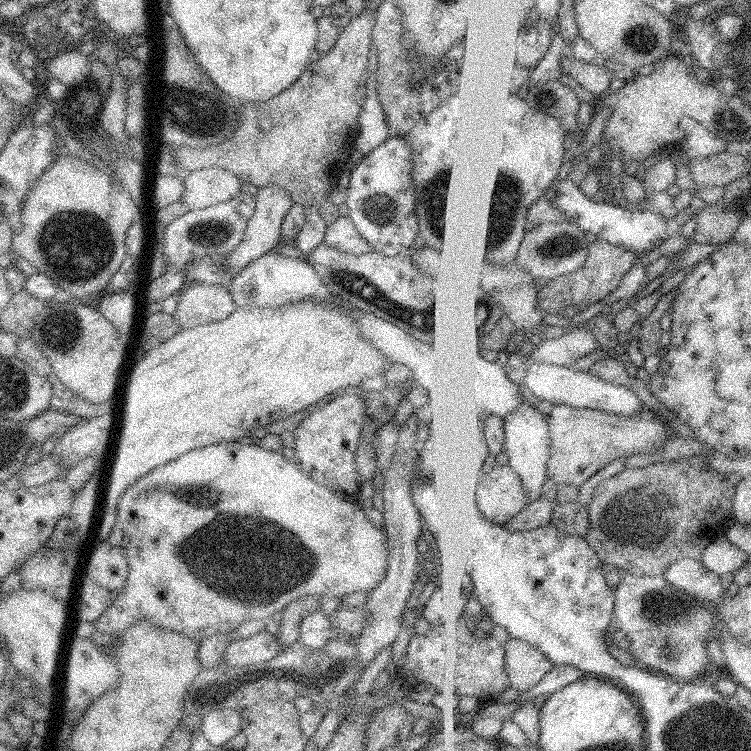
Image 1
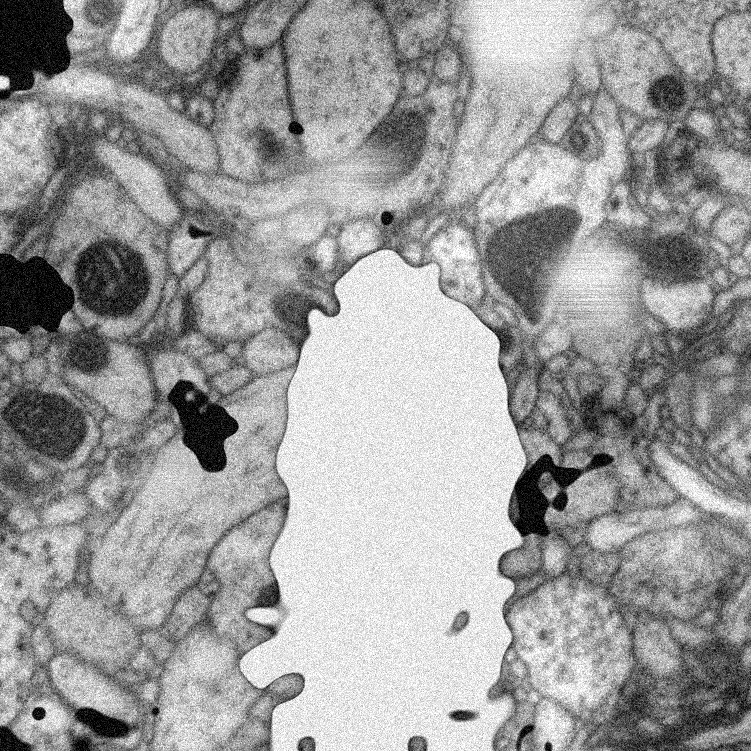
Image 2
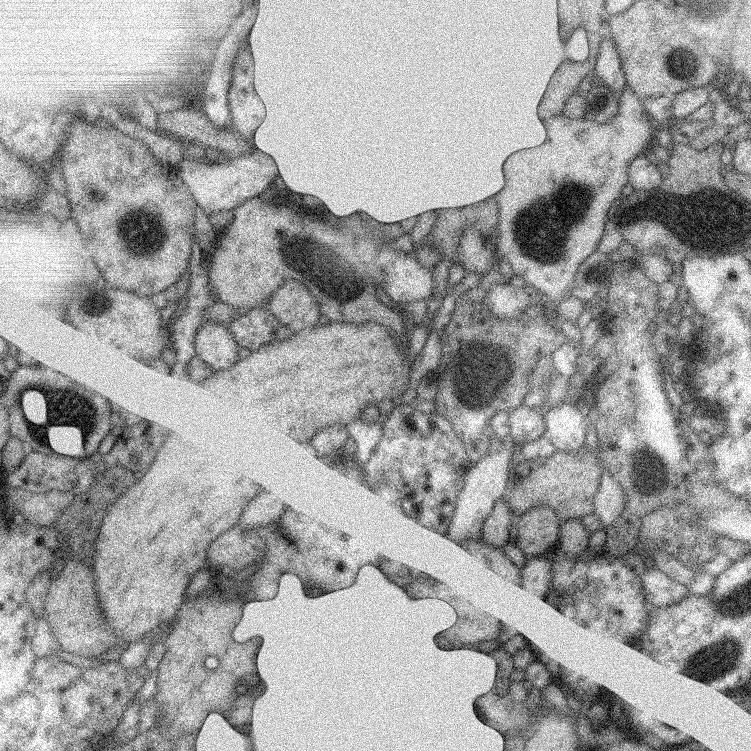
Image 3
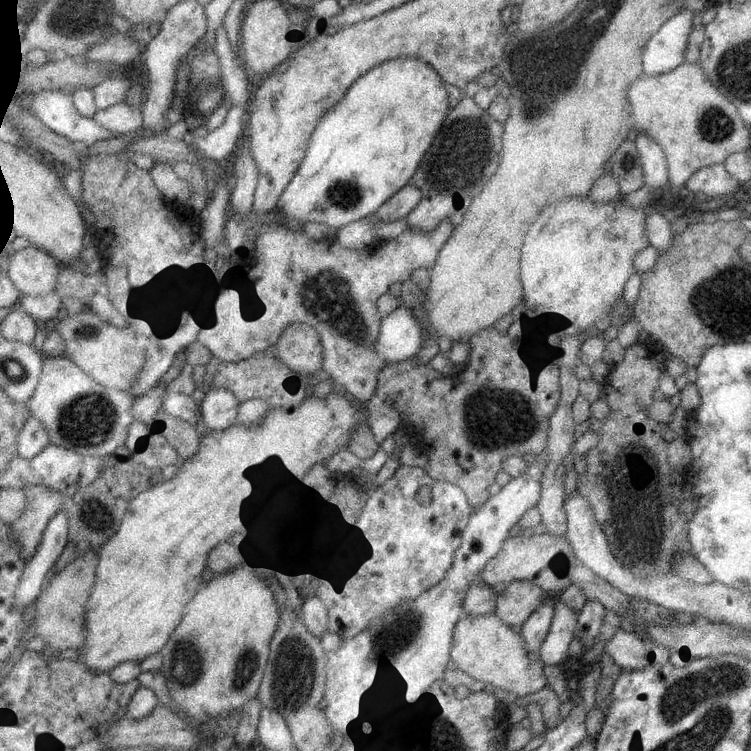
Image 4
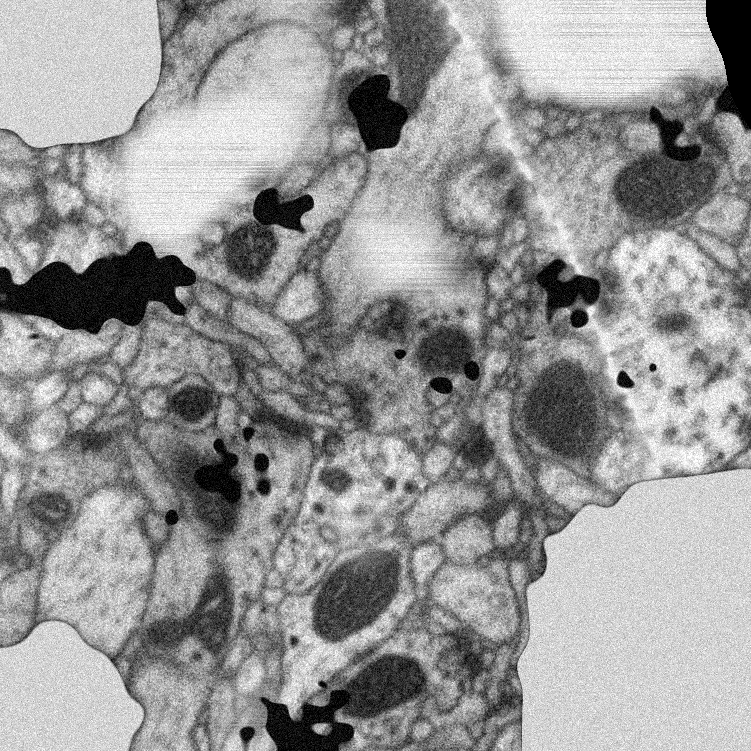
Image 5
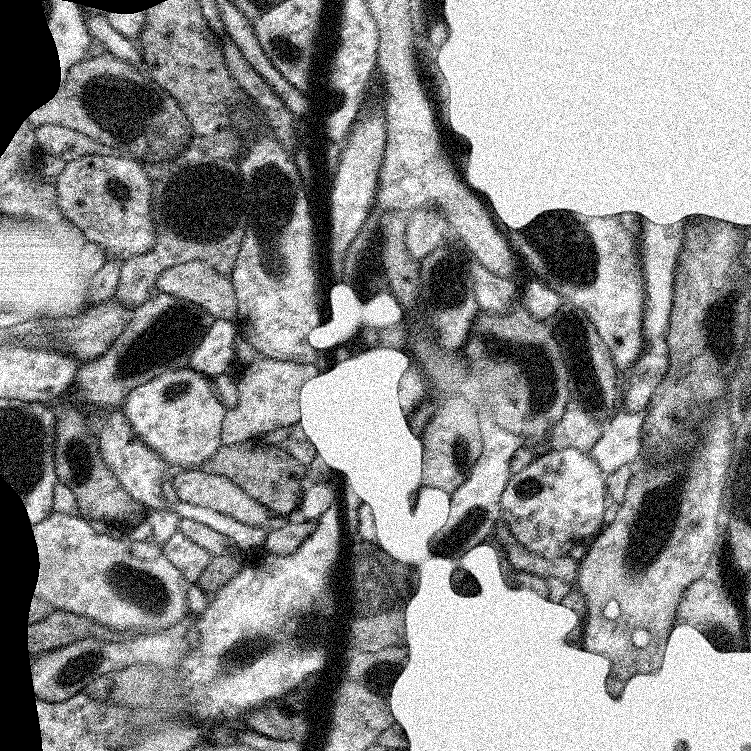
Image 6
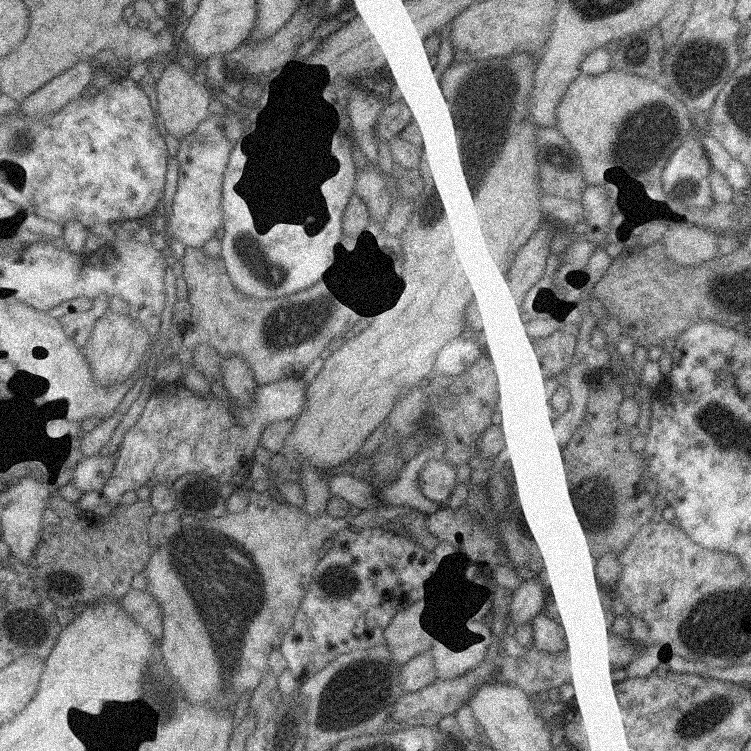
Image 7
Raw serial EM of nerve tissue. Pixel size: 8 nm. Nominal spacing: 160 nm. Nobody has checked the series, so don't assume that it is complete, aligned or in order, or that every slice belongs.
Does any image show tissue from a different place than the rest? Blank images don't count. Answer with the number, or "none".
6

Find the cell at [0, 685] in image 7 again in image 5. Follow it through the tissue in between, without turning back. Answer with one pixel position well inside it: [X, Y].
[10, 611]

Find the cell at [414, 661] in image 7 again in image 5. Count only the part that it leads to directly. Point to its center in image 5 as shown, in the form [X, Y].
[425, 558]

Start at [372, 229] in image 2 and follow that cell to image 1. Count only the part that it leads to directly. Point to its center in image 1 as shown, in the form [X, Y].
[262, 235]

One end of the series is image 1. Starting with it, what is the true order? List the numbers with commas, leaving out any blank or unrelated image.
1, 2, 3, 4, 5, 7

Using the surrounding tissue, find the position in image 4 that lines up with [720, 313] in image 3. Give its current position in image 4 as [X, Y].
[731, 396]

